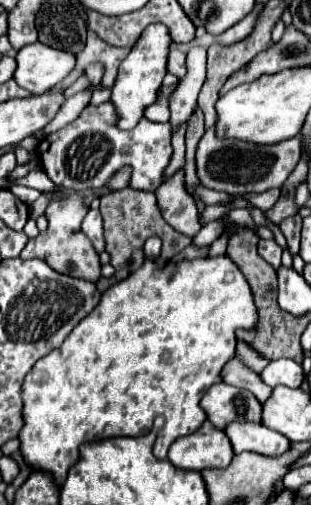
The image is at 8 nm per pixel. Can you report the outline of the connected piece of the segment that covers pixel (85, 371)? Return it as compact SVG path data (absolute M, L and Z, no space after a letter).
M152 236L146 240L144 244L144 252L146 252L146 262L140 270L136 270L134 274L130 274L126 280L110 286L104 294L100 304L96 306L96 310L92 310L92 314L88 314L88 318L84 318L76 330L72 330L72 334L62 342L60 348L52 350L48 356L40 358L40 362L36 362L36 366L32 366L32 370L28 372L24 386L22 386L22 402L24 402L24 430L20 430L18 440L20 440L20 452L24 462L32 468L32 470L48 470L52 472L52 478L56 478L56 486L64 484L64 478L68 474L68 468L72 466L72 462L78 460L78 448L84 442L100 442L106 438L114 438L114 436L144 436L152 430L154 418L156 416L164 416L164 426L158 430L156 436L156 456L160 460L166 458L170 444L180 438L180 436L188 436L194 430L200 428L200 424L206 420L206 412L200 408L200 400L202 394L206 394L206 390L220 382L220 374L224 364L234 356L236 352L236 328L254 328L256 326L256 306L252 300L252 290L248 288L248 282L244 280L244 276L240 274L238 266L226 258L226 256L218 256L218 258L198 258L198 260L182 260L180 264L168 262L164 268L158 268L154 258L160 254L162 242L160 238Z

